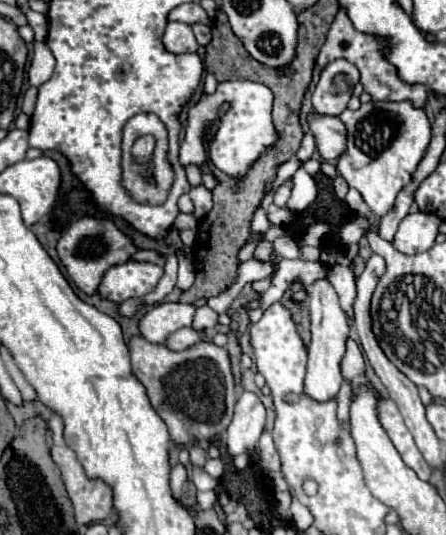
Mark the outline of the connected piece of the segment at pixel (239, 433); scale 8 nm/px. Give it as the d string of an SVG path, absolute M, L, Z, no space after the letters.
M243 392L235 404L233 420L227 428L227 450L231 456L253 452L265 428L265 406L255 392Z

